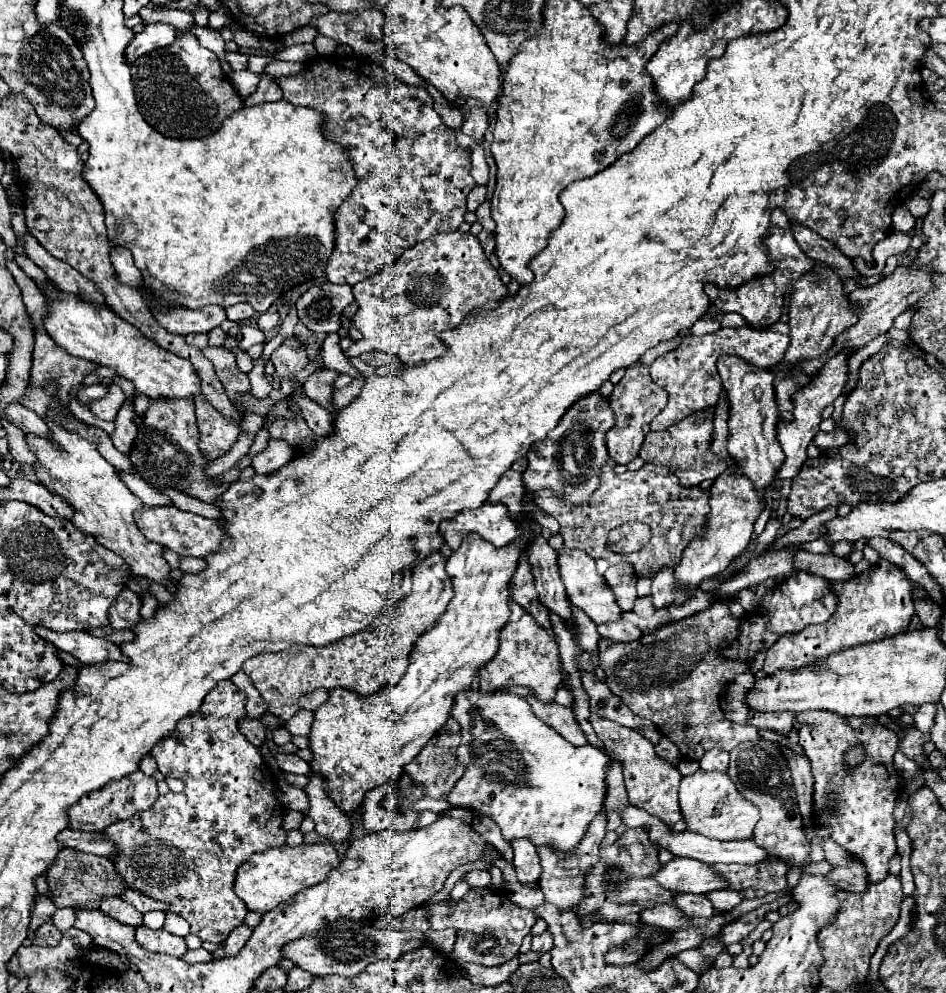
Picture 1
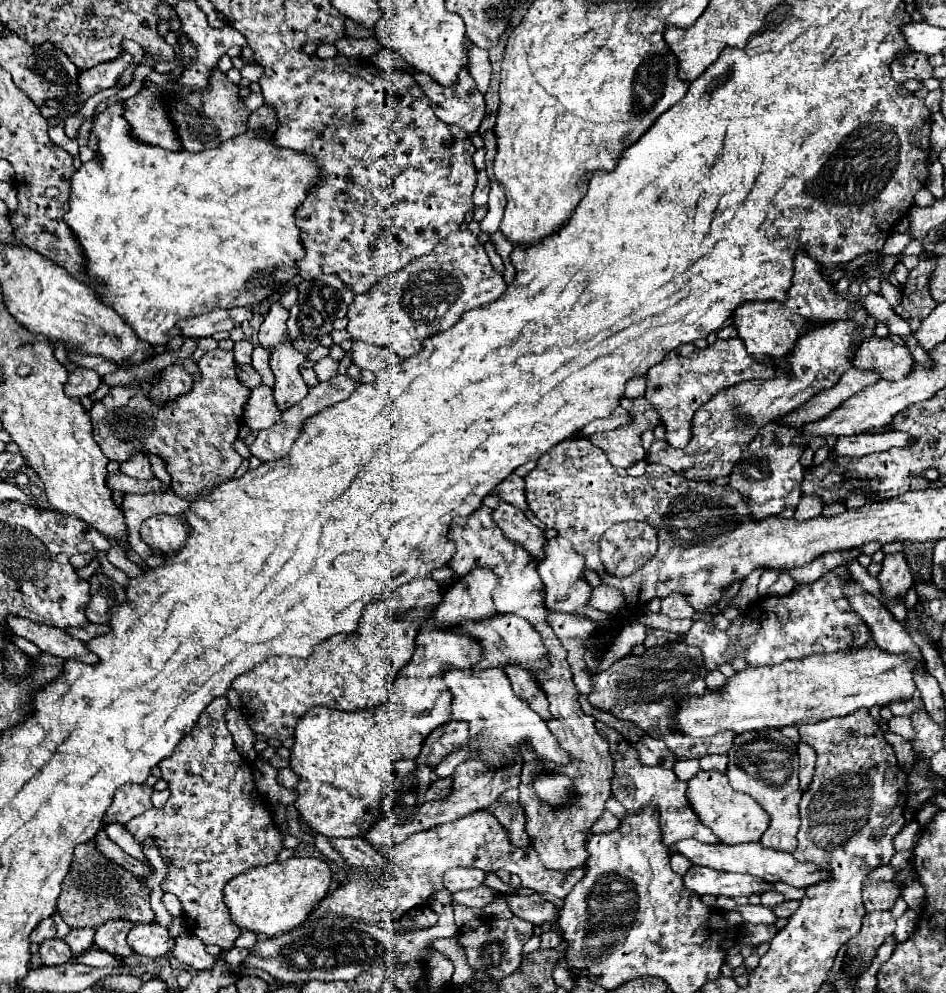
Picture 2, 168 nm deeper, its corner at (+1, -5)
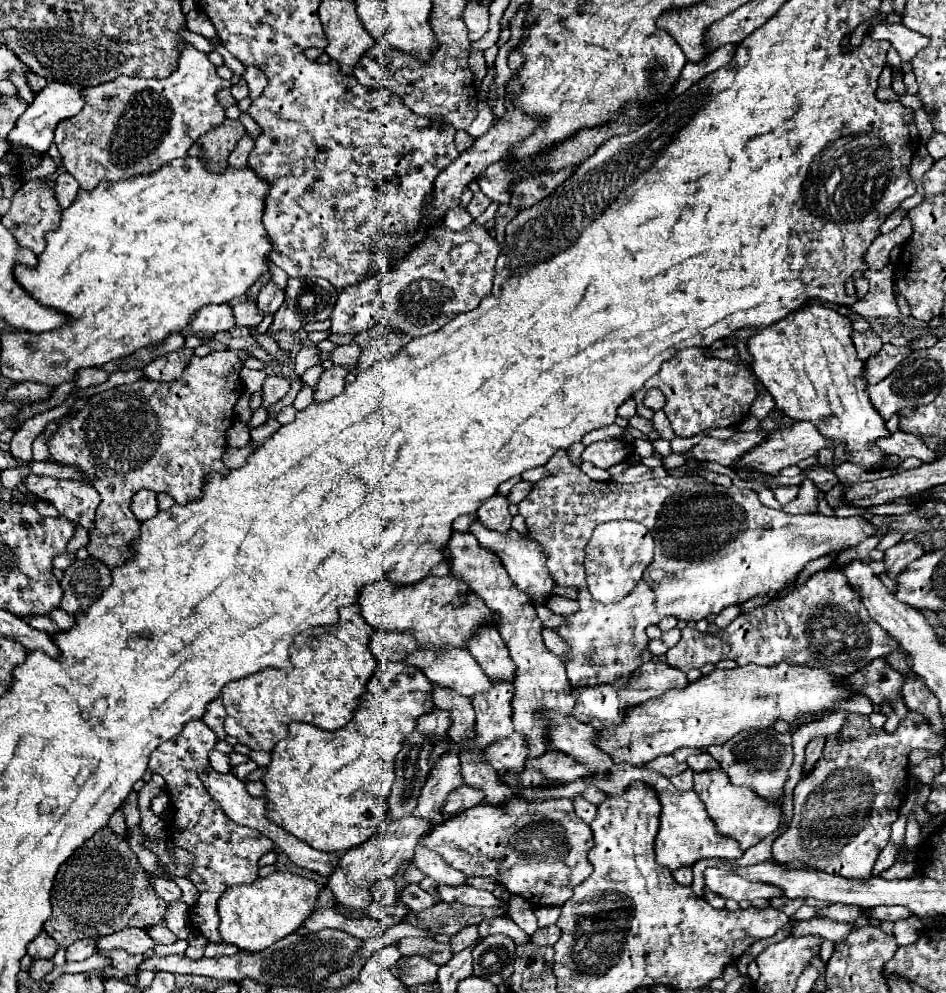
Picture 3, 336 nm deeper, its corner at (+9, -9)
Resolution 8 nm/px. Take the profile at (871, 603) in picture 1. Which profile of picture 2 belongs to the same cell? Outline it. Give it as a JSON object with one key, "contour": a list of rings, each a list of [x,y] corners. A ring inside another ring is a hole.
{"contour":[[[901,552],[885,556],[877,580],[887,598],[903,598],[905,592],[913,588],[913,576]]]}

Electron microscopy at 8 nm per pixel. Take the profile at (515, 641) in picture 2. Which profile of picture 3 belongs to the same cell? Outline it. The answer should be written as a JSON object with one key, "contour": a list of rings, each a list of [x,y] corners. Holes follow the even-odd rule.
{"contour":[[[425,576],[425,580],[419,580],[415,584],[377,580],[373,584],[365,584],[359,590],[357,604],[361,608],[361,616],[369,626],[383,626],[385,630],[413,630],[417,640],[421,640],[421,644],[429,648],[463,648],[477,626],[493,620],[493,612],[485,606],[485,602],[475,596],[465,582],[453,576]]]}

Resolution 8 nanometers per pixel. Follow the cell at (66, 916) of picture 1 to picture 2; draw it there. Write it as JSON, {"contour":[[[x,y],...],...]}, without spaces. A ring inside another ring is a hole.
{"contour":[[[71,928],[69,934],[63,938],[69,948],[73,950],[73,954],[81,954],[83,950],[93,946],[93,930],[91,928]]]}

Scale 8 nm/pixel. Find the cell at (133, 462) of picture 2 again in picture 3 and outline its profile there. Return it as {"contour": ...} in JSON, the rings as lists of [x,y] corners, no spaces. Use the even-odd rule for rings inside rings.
{"contour":[[[139,490],[139,492],[133,496],[131,512],[133,512],[133,516],[135,516],[139,522],[145,522],[145,520],[153,518],[153,516],[159,512],[159,510],[157,510],[155,494],[149,492],[149,490]]]}

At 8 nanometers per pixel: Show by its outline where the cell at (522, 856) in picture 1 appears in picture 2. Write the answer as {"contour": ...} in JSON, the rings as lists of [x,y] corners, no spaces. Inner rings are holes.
{"contour":[[[521,804],[499,806],[495,810],[495,818],[505,828],[505,832],[507,832],[507,836],[509,836],[513,846],[521,848],[523,852],[531,846],[529,844],[529,836],[525,834],[525,814],[523,814],[523,806]]]}

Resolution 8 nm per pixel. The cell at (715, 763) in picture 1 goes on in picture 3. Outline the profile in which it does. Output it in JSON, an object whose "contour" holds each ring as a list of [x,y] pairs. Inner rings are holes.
{"contour":[[[701,752],[701,754],[693,754],[687,758],[687,764],[693,772],[705,772],[705,770],[717,770],[719,764],[707,754],[707,752]]]}

